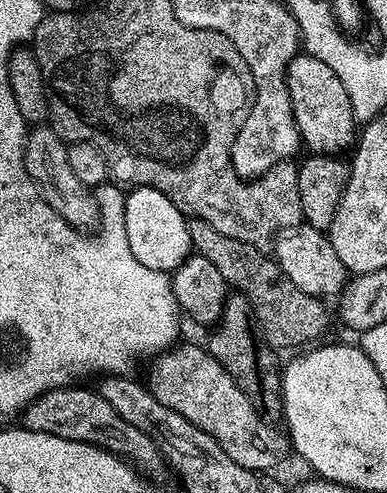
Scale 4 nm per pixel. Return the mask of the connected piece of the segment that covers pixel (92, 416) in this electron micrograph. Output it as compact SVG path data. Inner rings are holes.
M66 386L56 388L39 398L35 402L26 404L25 411L19 417L20 427L28 432L39 434L55 434L55 438L67 438L71 442L93 444L97 448L106 448L109 452L116 452L122 458L128 458L142 473L157 472L161 468L163 452L153 437L143 430L123 422L123 418L115 412L98 391L91 392L87 388Z

